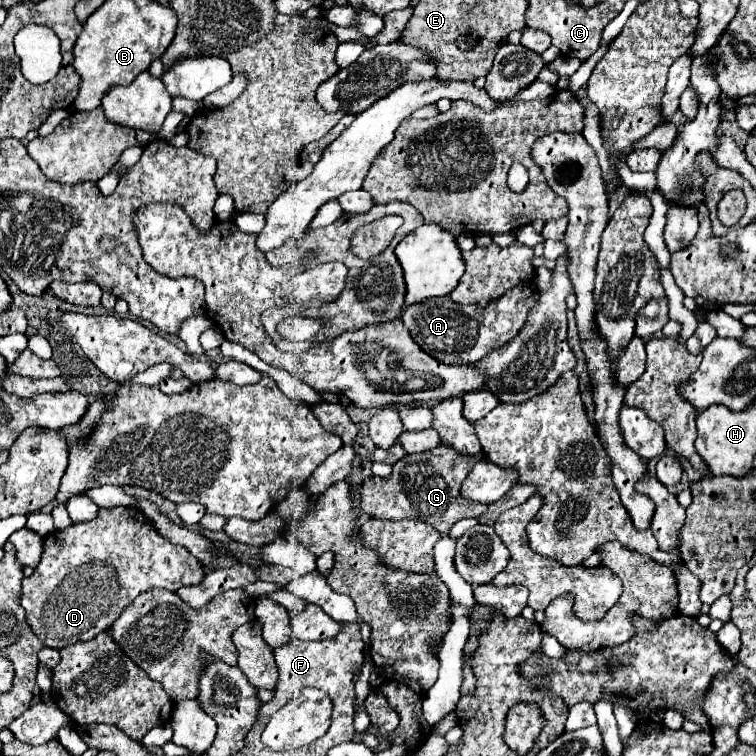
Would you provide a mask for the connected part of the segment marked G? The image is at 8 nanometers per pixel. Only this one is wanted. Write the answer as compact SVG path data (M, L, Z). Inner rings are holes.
M438 445L424 453L406 455L394 465L390 477L386 477L386 479L370 477L364 481L362 491L360 491L362 493L360 511L368 513L372 517L378 517L378 519L394 519L394 521L406 519L406 517L416 517L416 519L422 519L424 523L432 525L442 535L448 535L450 527L464 517L476 517L484 525L494 525L500 513L524 503L528 497L532 497L536 493L536 487L514 483L512 489L500 501L494 501L490 505L468 501L466 497L460 495L460 485L464 483L472 465L476 465L476 461L480 461L482 457L484 457L482 453L478 453L476 457L460 455L448 445Z

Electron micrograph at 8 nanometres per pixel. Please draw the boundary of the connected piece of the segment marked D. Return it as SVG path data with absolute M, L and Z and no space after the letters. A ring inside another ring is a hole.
M112 507L100 509L98 517L88 523L70 525L64 531L54 531L44 539L44 553L34 569L34 575L22 581L20 605L26 609L26 621L36 637L50 649L94 639L98 633L108 631L120 613L144 591L164 587L178 591L184 585L198 585L204 577L202 563L192 557L182 545L172 545L148 521L138 507Z

